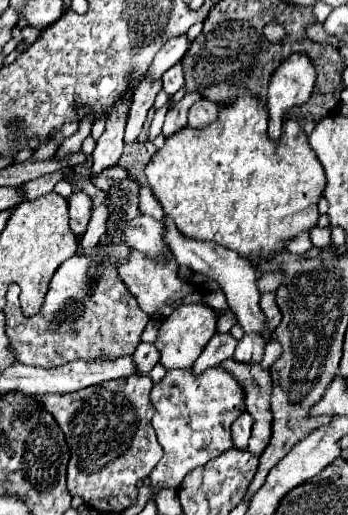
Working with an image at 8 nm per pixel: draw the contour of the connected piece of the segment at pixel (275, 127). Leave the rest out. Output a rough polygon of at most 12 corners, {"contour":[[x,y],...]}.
{"contour":[[292,54],[268,88],[268,136],[282,134],[282,114],[308,102],[316,78],[304,54]]}

